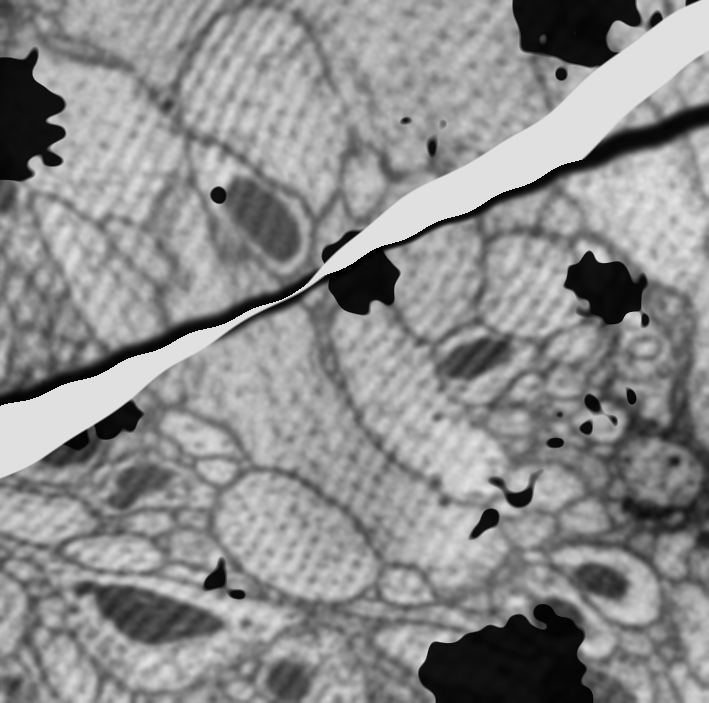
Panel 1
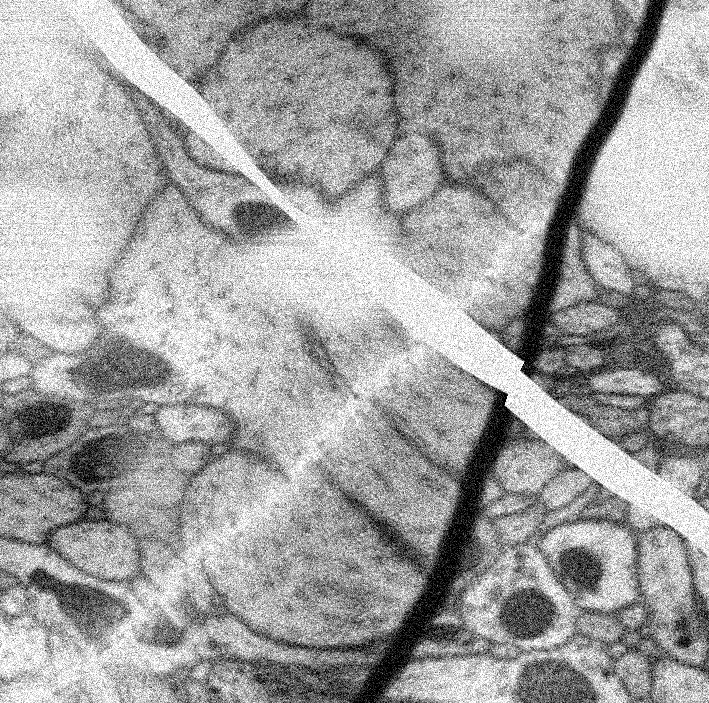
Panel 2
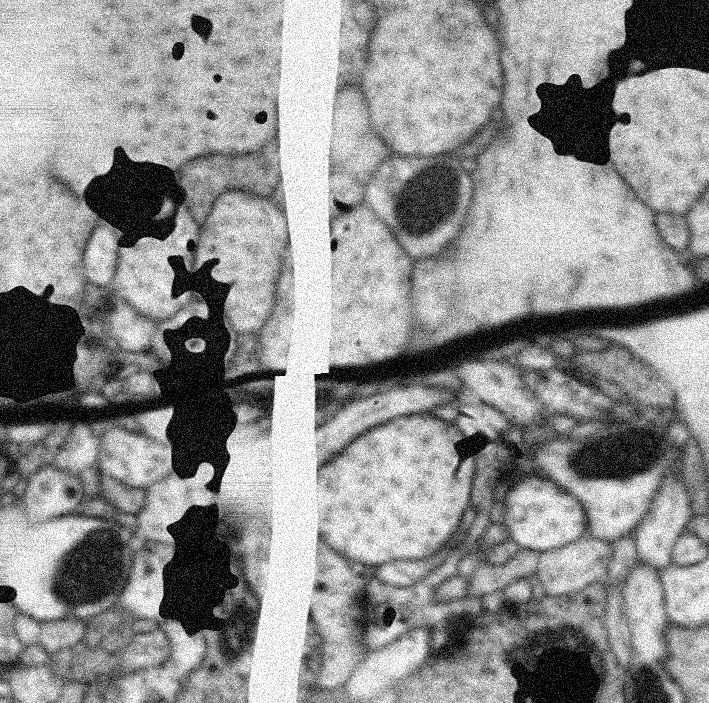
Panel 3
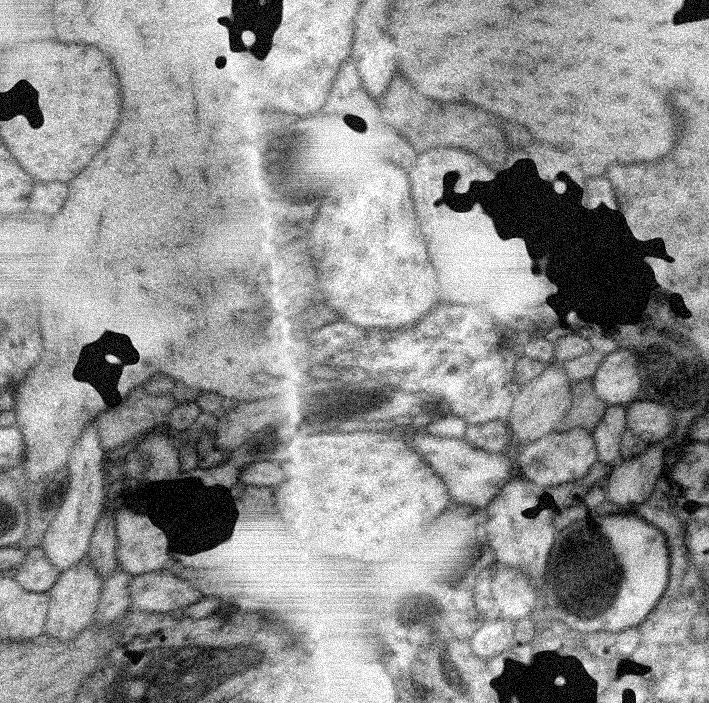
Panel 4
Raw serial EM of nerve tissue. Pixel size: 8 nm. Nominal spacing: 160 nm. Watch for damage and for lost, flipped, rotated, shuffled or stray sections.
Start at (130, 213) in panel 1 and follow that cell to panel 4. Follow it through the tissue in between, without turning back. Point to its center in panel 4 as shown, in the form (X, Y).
(56, 103)

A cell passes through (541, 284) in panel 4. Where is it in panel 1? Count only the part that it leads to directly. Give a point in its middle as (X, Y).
(478, 366)

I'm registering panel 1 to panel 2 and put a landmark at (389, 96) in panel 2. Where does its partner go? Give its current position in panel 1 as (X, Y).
(336, 78)

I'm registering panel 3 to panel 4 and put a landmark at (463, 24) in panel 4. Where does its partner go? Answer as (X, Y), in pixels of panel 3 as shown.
(207, 66)

